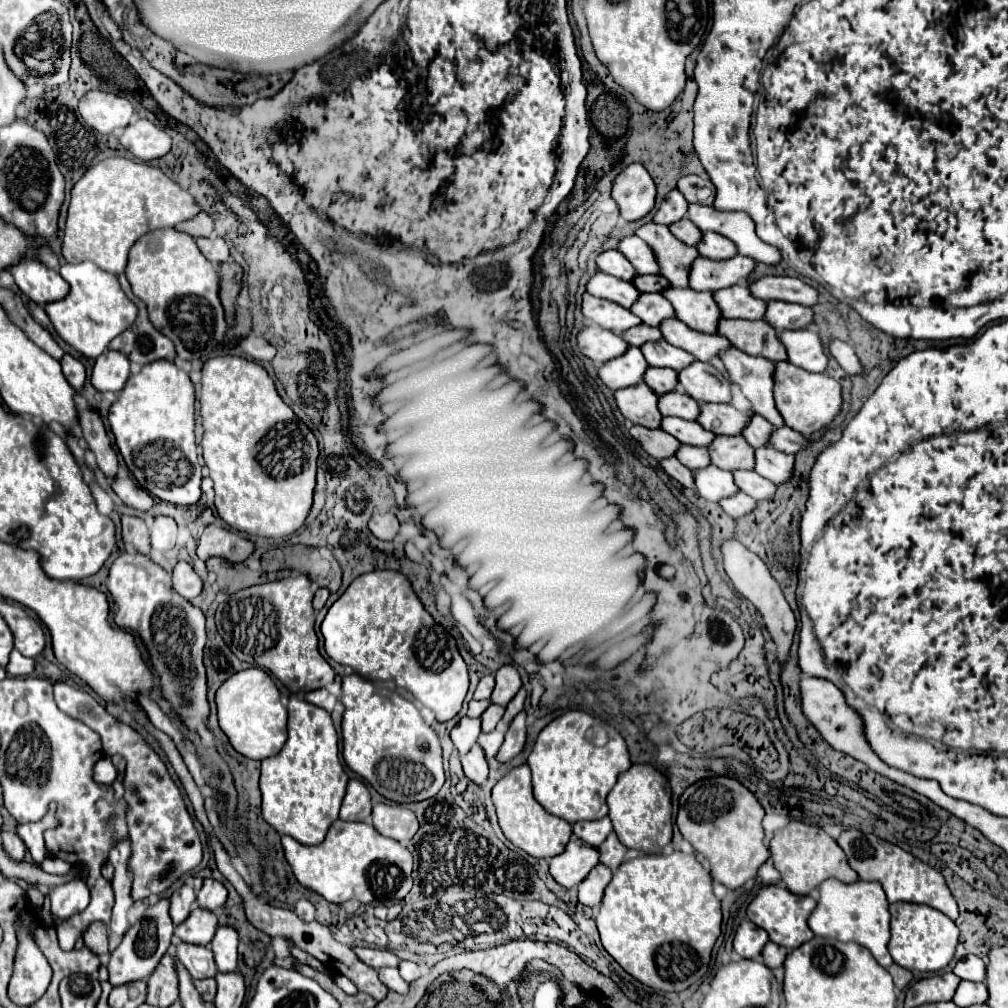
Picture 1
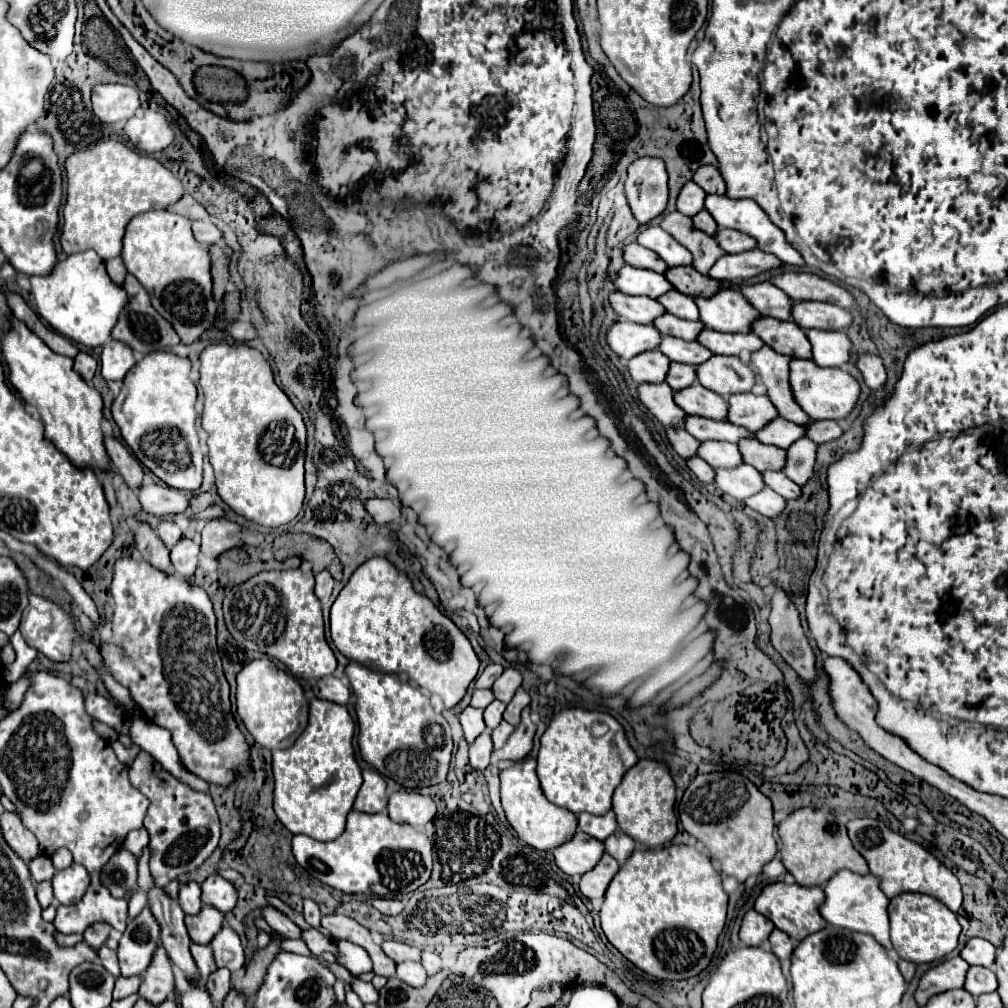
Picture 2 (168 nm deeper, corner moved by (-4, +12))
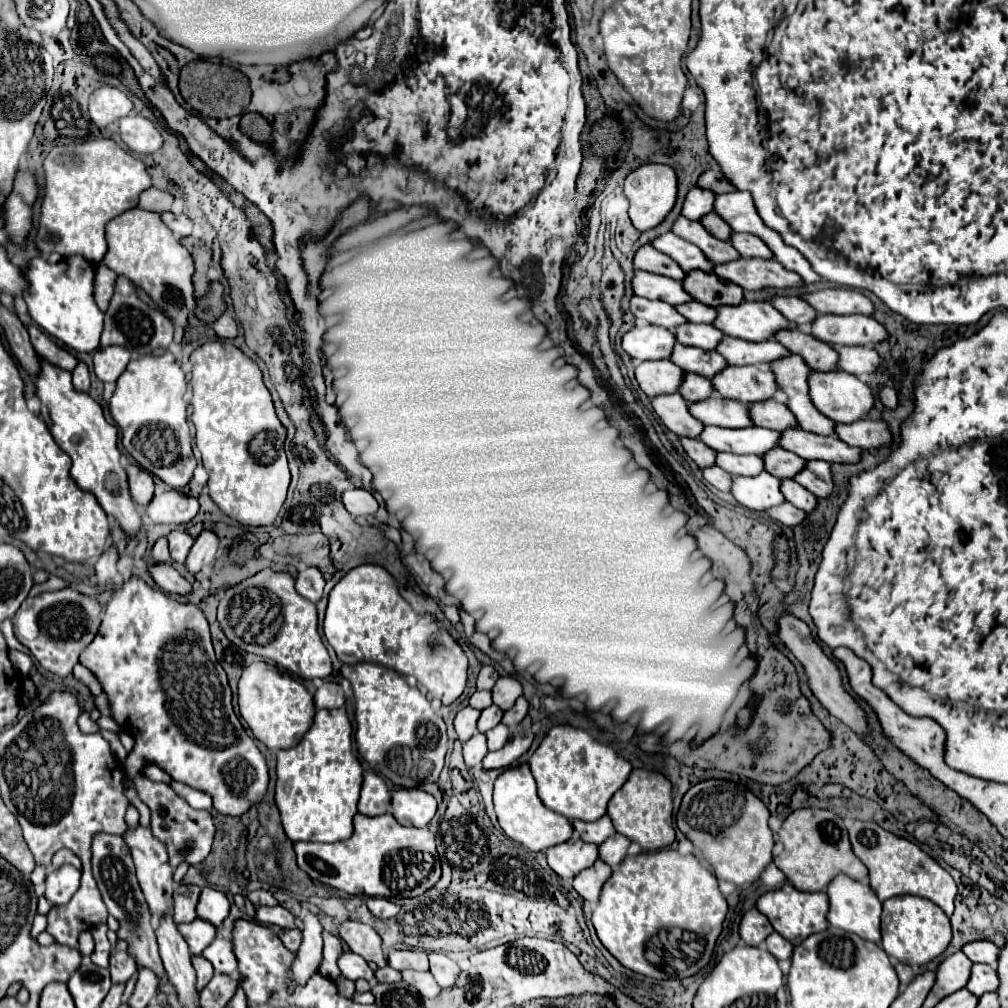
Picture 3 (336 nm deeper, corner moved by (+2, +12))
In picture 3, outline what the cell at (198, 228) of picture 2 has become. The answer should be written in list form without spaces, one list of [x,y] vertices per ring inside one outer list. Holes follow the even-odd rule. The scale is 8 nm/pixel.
[[[165,211],[165,213],[161,213],[161,219],[167,223],[167,227],[173,233],[177,233],[181,237],[191,235],[191,231],[193,231],[193,221],[187,215],[173,215],[173,213]]]

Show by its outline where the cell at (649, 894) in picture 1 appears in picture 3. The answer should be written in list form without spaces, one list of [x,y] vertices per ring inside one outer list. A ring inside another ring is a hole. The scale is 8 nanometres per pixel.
[[[663,849],[663,851],[653,851],[653,853],[639,853],[635,857],[627,855],[623,859],[623,863],[613,871],[613,875],[609,877],[609,883],[605,883],[603,891],[601,891],[601,899],[599,899],[599,905],[597,909],[593,911],[593,927],[597,931],[597,937],[599,941],[603,943],[603,947],[627,969],[635,971],[635,973],[641,973],[641,975],[647,975],[647,977],[653,977],[653,979],[667,979],[667,977],[673,977],[673,979],[685,979],[685,977],[691,977],[695,975],[697,971],[701,971],[711,955],[713,955],[713,949],[715,949],[715,943],[717,943],[717,937],[721,935],[721,929],[723,929],[723,921],[725,921],[725,915],[727,915],[727,901],[725,897],[721,895],[719,887],[717,887],[717,877],[707,871],[697,859],[695,855],[679,855],[677,851],[673,849]]]

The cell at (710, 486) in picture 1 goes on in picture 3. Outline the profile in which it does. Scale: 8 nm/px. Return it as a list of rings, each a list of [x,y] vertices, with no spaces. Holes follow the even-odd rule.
[[[763,471],[757,477],[733,477],[731,493],[743,507],[751,511],[767,511],[769,507],[781,505],[785,501],[779,487],[781,479]]]

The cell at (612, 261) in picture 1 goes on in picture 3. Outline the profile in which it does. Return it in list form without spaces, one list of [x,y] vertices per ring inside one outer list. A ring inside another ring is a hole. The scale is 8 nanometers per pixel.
[[[643,245],[635,253],[633,263],[641,271],[649,271],[649,273],[655,273],[655,275],[665,275],[665,277],[671,277],[671,279],[677,279],[677,281],[683,281],[685,275],[687,275],[671,257],[657,251],[653,245]]]

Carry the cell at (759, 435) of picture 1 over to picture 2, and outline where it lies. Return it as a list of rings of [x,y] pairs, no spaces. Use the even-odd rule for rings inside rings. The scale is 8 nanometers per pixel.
[[[783,417],[771,419],[771,423],[767,423],[767,427],[759,429],[755,433],[755,437],[761,443],[775,445],[775,447],[781,447],[781,449],[787,449],[793,441],[797,441],[803,435],[805,435],[805,427],[795,425],[795,423],[791,423],[791,421],[783,419]]]

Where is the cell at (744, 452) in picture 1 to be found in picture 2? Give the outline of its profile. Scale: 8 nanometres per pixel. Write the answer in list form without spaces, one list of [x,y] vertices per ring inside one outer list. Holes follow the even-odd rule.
[[[755,437],[743,439],[743,443],[737,443],[737,447],[743,455],[743,463],[753,465],[757,471],[765,471],[765,469],[781,471],[785,465],[785,451],[783,449],[763,445]]]

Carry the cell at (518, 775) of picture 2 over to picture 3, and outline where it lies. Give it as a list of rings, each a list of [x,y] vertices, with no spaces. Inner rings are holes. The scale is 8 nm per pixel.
[[[527,763],[515,765],[497,777],[495,791],[493,791],[493,803],[495,803],[495,813],[497,813],[503,833],[509,839],[527,847],[529,851],[535,851],[535,853],[545,851],[553,845],[559,845],[559,843],[565,843],[571,839],[571,833],[573,833],[571,823],[563,815],[547,809],[541,803],[537,789],[535,789],[535,779],[533,779]]]

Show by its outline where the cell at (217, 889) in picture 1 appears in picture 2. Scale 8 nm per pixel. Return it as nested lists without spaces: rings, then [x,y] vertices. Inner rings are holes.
[[[211,875],[201,883],[201,901],[213,905],[221,913],[227,913],[237,903],[237,889],[231,881],[225,881],[219,875]]]

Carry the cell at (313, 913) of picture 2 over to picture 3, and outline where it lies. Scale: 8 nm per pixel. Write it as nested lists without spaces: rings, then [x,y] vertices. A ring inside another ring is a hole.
[[[309,913],[303,919],[303,943],[297,951],[297,959],[293,963],[293,985],[297,983],[307,983],[307,979],[313,975],[313,971],[319,969],[321,965],[321,949],[323,949],[323,939],[321,939],[321,923],[319,919]]]

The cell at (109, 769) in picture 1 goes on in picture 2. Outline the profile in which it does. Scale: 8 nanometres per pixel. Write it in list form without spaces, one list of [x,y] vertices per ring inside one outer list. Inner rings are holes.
[[[115,741],[115,743],[111,744],[113,751],[115,751],[115,755],[117,755],[117,759],[121,761],[121,763],[125,763],[125,765],[129,765],[133,759],[135,759],[135,755],[137,755],[137,751],[139,751],[139,747],[137,745],[133,745],[131,749],[125,749],[119,741]]]

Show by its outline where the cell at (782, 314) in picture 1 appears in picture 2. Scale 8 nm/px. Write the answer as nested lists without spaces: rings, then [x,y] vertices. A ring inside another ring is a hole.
[[[797,301],[791,305],[791,319],[801,329],[847,329],[851,313],[825,301]]]

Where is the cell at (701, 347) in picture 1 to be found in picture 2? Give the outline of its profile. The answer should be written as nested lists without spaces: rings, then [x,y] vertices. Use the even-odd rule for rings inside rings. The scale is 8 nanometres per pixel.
[[[703,329],[699,333],[699,343],[711,349],[715,355],[739,355],[741,351],[757,351],[763,347],[763,341],[757,335],[743,335],[743,333],[719,333],[713,329]]]

